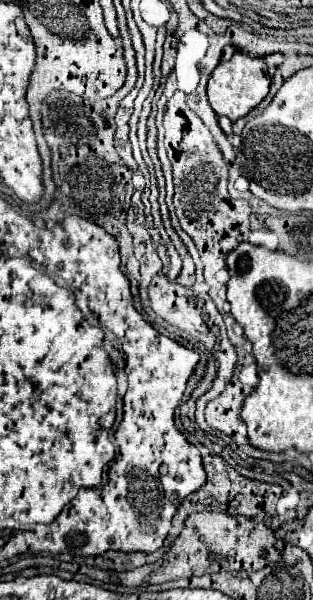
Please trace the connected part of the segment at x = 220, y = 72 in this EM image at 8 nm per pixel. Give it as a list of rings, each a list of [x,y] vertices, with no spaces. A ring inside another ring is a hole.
[[[237,51],[229,61],[221,61],[213,69],[207,85],[209,103],[217,115],[225,115],[231,121],[237,121],[239,117],[245,117],[247,113],[251,113],[267,97],[269,83],[271,79],[269,79],[265,61],[259,57],[251,57],[243,51]]]

